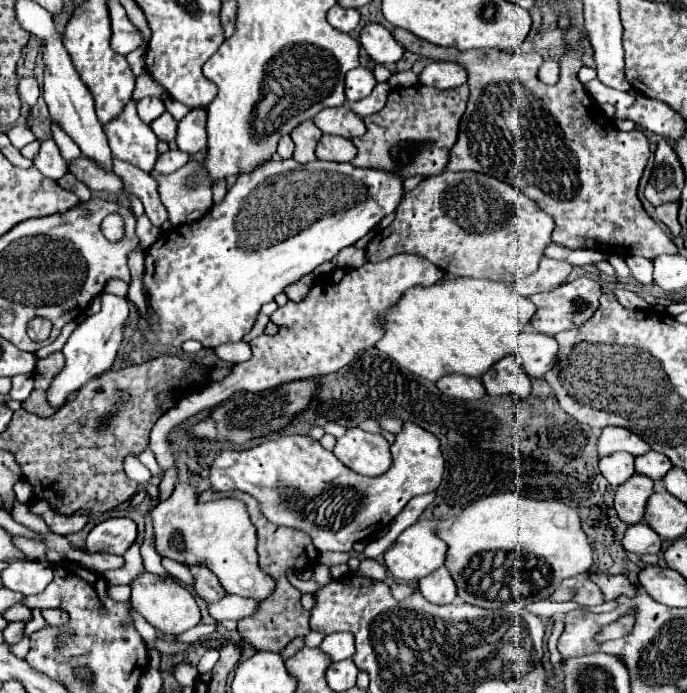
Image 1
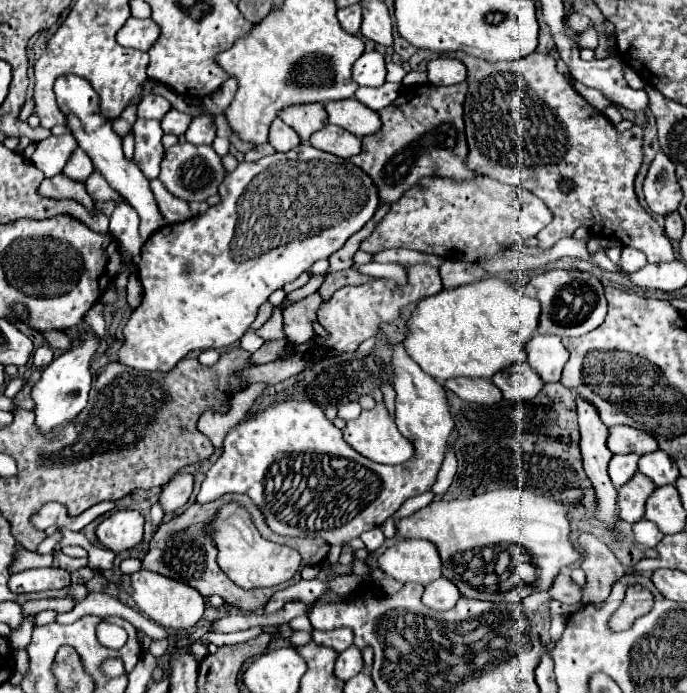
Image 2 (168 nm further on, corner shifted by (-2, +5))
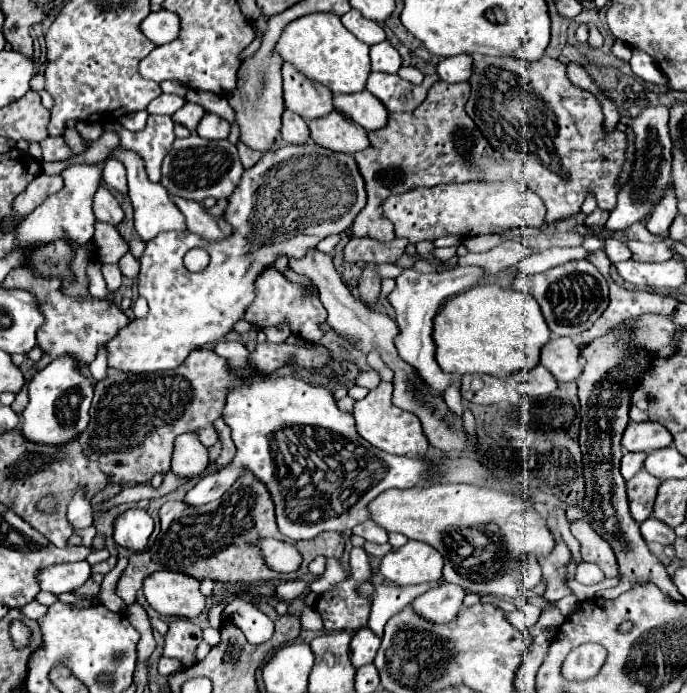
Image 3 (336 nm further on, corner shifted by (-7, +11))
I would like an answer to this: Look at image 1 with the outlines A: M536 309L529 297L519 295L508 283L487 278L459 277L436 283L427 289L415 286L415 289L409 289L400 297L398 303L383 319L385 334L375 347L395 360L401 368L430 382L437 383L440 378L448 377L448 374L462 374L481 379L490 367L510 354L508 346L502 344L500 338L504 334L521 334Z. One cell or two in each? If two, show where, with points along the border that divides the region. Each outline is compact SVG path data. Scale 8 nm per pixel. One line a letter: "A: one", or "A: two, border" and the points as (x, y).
A: one

